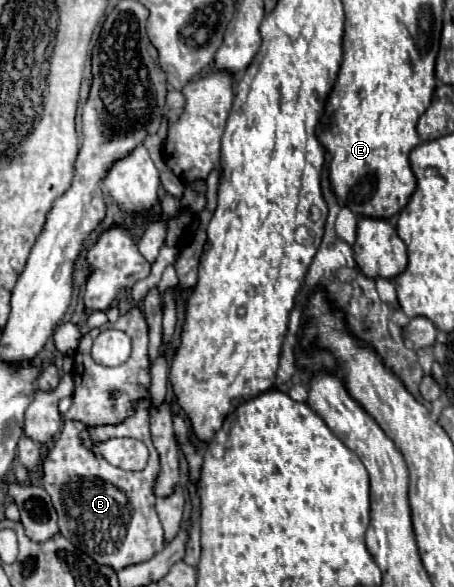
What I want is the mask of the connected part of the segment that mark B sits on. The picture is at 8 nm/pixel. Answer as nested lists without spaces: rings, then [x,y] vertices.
[[[139,402],[137,412],[119,426],[101,426],[101,428],[93,428],[93,432],[91,432],[91,440],[95,444],[107,442],[111,438],[121,438],[121,436],[137,438],[137,440],[145,442],[145,446],[149,448],[149,460],[147,460],[147,466],[139,472],[127,472],[123,468],[117,468],[117,466],[109,464],[105,458],[97,456],[87,446],[83,446],[83,440],[79,438],[79,432],[83,428],[85,426],[81,422],[67,420],[61,430],[61,436],[57,438],[55,446],[49,450],[49,454],[43,462],[43,488],[51,496],[53,506],[57,510],[59,532],[73,546],[77,546],[79,550],[89,554],[97,564],[105,564],[115,570],[121,570],[125,566],[145,562],[145,560],[153,558],[159,550],[163,550],[163,528],[161,528],[161,522],[155,512],[155,494],[153,494],[153,480],[159,472],[159,456],[157,456],[157,450],[149,436],[149,404]]]

